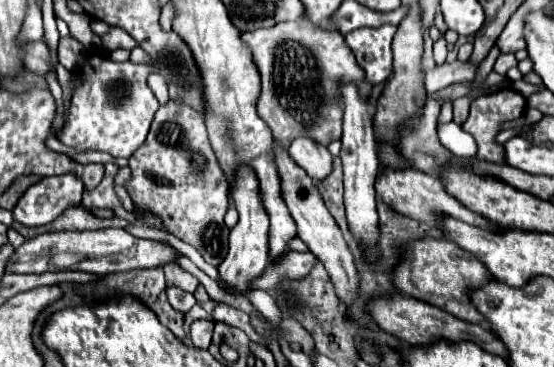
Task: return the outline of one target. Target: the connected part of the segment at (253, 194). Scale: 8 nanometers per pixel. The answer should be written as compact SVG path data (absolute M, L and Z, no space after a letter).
M239 167L237 169L237 179L233 183L233 191L231 191L231 199L235 201L235 207L239 211L239 223L231 229L229 235L229 253L223 259L223 263L219 263L217 271L219 271L219 279L223 281L223 285L227 289L231 289L233 295L243 295L247 291L251 291L253 281L263 275L265 267L267 267L267 231L269 231L269 219L267 213L261 205L261 195L259 195L259 183L255 179L255 173L249 167Z

